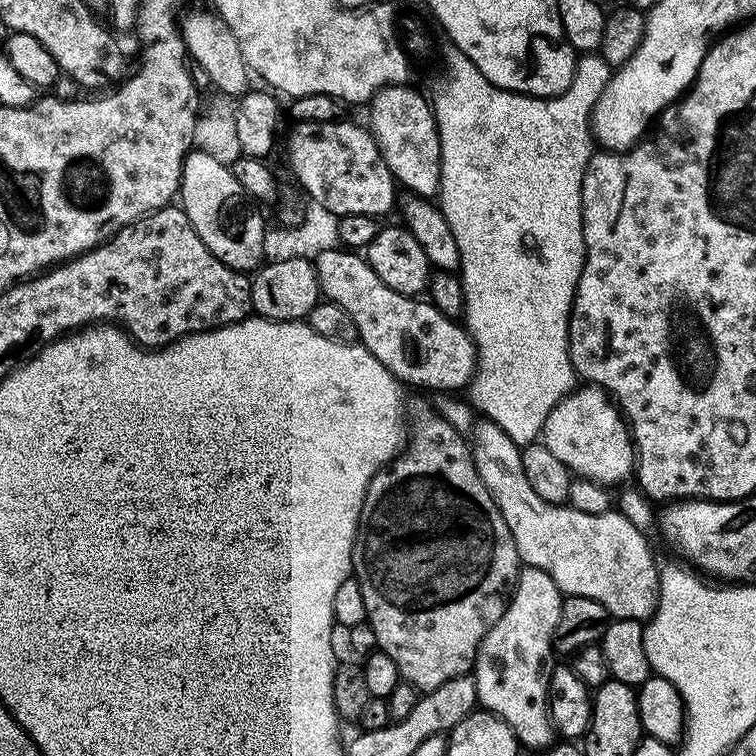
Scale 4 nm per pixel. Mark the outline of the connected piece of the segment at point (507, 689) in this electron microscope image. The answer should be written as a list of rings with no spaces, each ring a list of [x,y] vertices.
[[[521,567],[508,608],[486,634],[474,661],[479,707],[502,718],[525,749],[547,750],[554,743],[548,717],[548,673],[553,663],[561,599],[560,587],[550,574],[537,568]]]

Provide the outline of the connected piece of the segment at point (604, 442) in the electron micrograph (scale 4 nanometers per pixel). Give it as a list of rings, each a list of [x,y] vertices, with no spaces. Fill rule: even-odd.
[[[580,386],[561,398],[558,406],[546,414],[540,440],[569,472],[603,486],[623,485],[623,480],[627,476],[629,479],[636,467],[636,445],[632,443],[628,421],[603,388]]]

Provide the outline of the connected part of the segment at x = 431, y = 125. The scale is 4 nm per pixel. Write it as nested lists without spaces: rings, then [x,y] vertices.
[[[394,84],[372,97],[370,131],[397,185],[413,196],[432,198],[440,191],[440,131],[429,97],[408,87]]]

